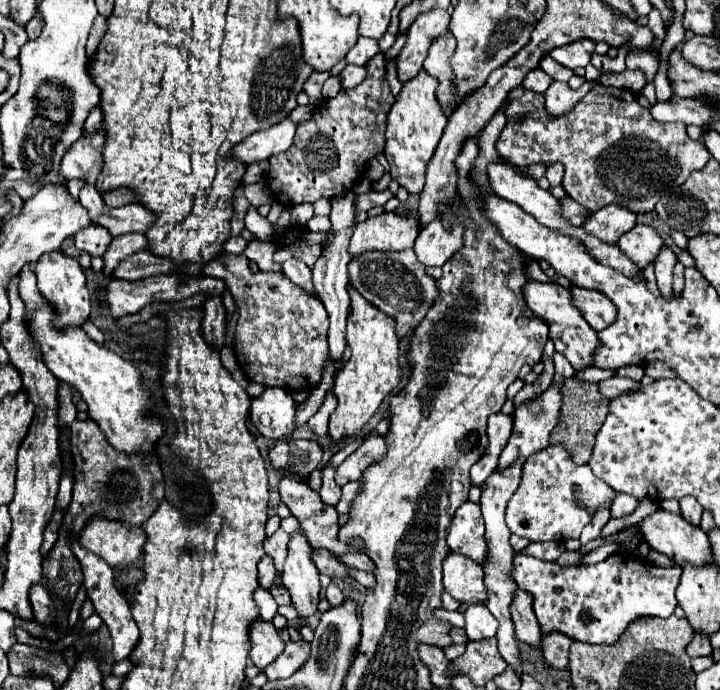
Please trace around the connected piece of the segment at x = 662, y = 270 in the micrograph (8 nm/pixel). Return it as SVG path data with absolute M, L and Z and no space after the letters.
M664 248L654 264L654 274L656 274L657 286L662 295L668 297L673 293L673 270L676 264L676 254L672 248Z

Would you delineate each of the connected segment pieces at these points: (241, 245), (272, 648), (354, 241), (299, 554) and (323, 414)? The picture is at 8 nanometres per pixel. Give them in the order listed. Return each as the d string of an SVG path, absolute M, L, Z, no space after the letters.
M232 236L226 244L224 244L224 252L228 252L228 254L242 254L244 252L244 248L246 248L246 240L242 238L242 236Z
M262 618L252 622L250 642L252 642L250 658L260 670L264 670L266 664L270 664L270 660L274 660L274 656L280 656L280 652L284 648L284 642L280 640L272 622L266 622Z
M384 212L354 226L354 234L350 238L350 254L358 256L366 250L392 252L412 248L418 232L420 222L416 218Z
M300 530L298 536L290 540L288 558L282 572L282 584L292 598L292 606L302 618L310 618L316 614L316 604L320 598L318 570L314 570L310 552L312 548L310 544L306 544L306 536L302 536Z
M328 392L326 400L322 402L322 406L318 408L318 412L308 420L308 426L312 428L312 432L318 436L318 438L326 438L328 436L328 418L330 418L330 412L334 412L334 394Z

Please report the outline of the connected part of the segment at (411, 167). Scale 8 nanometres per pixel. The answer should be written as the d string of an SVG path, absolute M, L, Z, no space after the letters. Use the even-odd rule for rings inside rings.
M422 70L416 78L412 78L410 82L402 86L400 96L396 98L394 106L388 112L384 156L390 164L392 180L396 180L410 194L422 192L426 164L430 162L448 120L446 114L442 112L440 102L436 100L436 86L438 86L438 80L434 80L434 76Z

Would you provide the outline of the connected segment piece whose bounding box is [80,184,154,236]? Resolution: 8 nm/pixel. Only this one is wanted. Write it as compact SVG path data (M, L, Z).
M84 184L84 188L80 190L80 204L88 210L90 220L94 220L94 224L98 226L104 226L112 236L146 232L146 228L150 228L154 220L152 212L142 208L140 204L126 204L120 208L106 206L92 184Z

